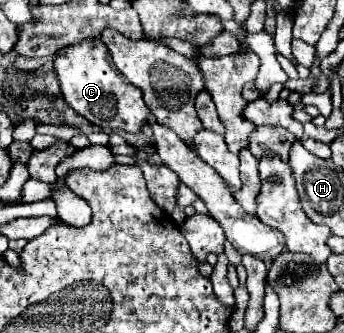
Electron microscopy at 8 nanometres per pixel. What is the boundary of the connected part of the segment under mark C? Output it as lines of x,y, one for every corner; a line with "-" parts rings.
85,39
55,53
55,73
65,101
93,125
105,131
123,129
129,133
141,131
147,123
149,109
143,101
141,89
131,85
113,65
111,53
101,39

